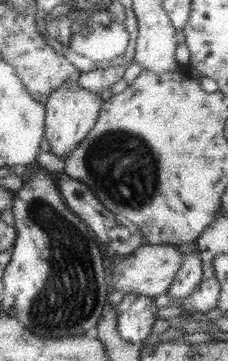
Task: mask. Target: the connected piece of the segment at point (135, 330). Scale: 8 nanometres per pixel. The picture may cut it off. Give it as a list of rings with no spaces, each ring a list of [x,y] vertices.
[[[128,293],[114,307],[116,309],[116,329],[132,343],[143,343],[152,333],[158,318],[158,307],[153,297]]]

